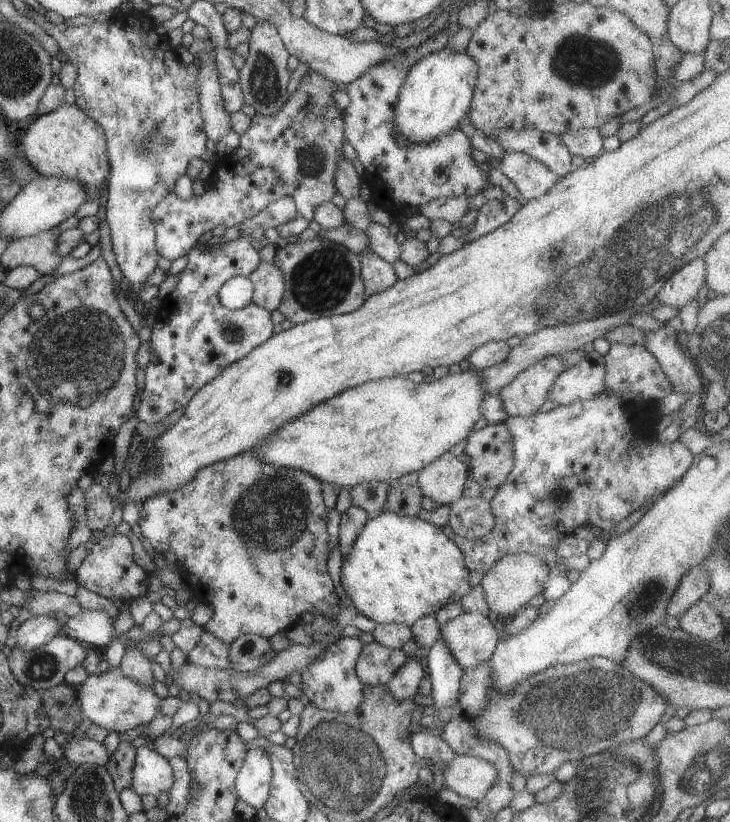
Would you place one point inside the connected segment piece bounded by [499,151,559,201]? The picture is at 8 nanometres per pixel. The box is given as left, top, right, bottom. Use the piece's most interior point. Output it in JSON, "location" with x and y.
{"location":[532,178]}

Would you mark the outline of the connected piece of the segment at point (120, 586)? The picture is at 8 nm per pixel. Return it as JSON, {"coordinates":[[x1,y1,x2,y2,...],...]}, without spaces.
{"coordinates":[[114,533,106,535,98,542,93,543,86,557,74,573,74,578,79,586,86,588,110,599,112,596,122,596,122,608,126,607,133,599,149,593,149,577,147,571,134,561,132,543,126,534]]}

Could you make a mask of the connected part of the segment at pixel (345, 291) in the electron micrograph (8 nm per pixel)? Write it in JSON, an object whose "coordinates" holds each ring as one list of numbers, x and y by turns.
{"coordinates":[[316,237,277,246,273,263,284,273,285,291,278,310,292,324,352,313,365,301,359,256,344,245]]}

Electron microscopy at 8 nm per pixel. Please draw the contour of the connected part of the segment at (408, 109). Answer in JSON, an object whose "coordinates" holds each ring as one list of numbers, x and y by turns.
{"coordinates":[[448,47,416,61,399,90,393,118,396,138,411,143,429,143,429,140,457,129,458,123,471,108,477,68,477,62,466,51,453,51]]}

